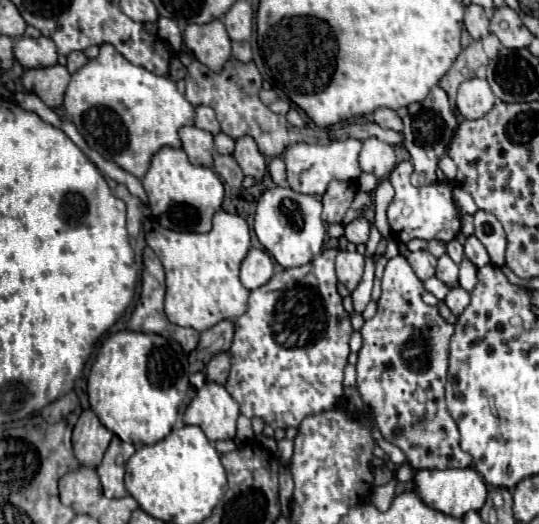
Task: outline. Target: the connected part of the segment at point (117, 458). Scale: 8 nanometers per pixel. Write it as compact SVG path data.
M113 437L103 457L103 463L97 467L105 497L125 497L127 495L124 484L124 466L135 451L132 443L121 441L119 437Z

